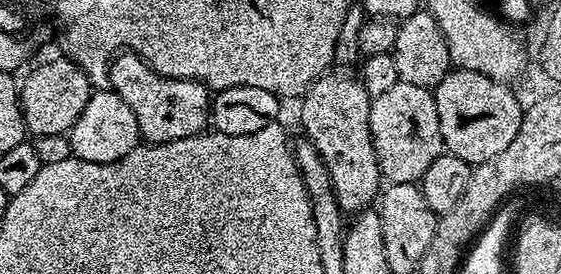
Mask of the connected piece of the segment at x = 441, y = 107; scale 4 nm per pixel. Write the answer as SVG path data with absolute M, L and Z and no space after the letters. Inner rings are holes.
M452 70L433 89L435 113L444 149L472 166L501 154L523 121L524 105L510 92L506 83L480 72Z

